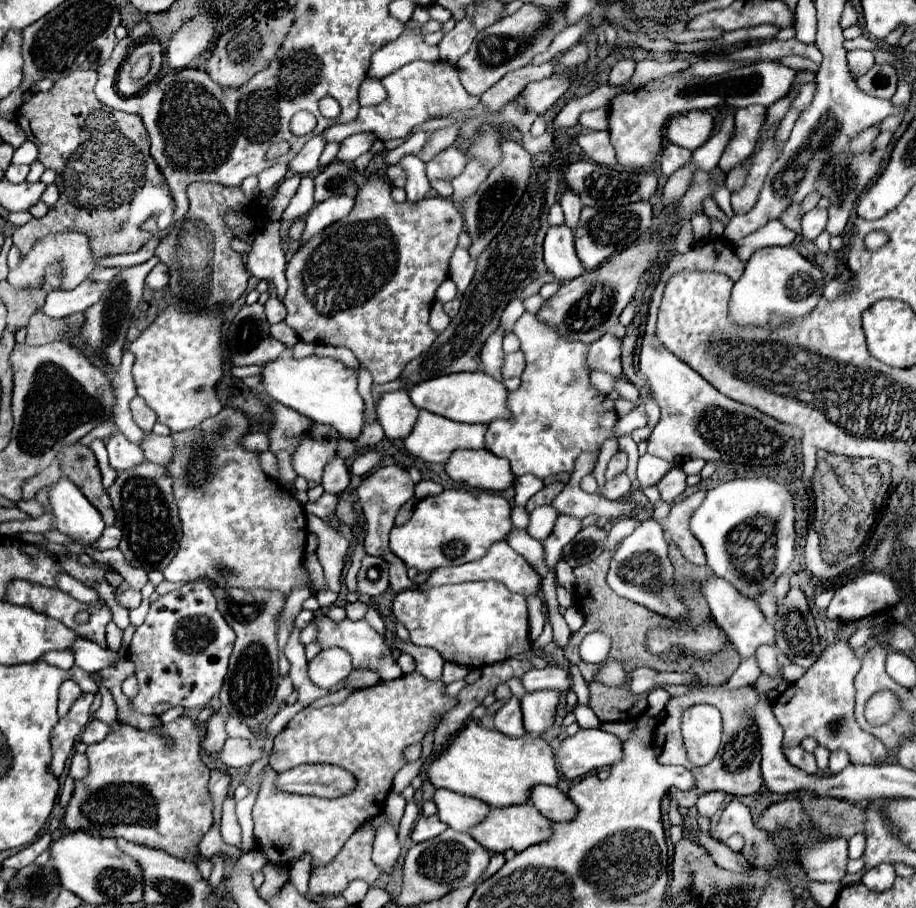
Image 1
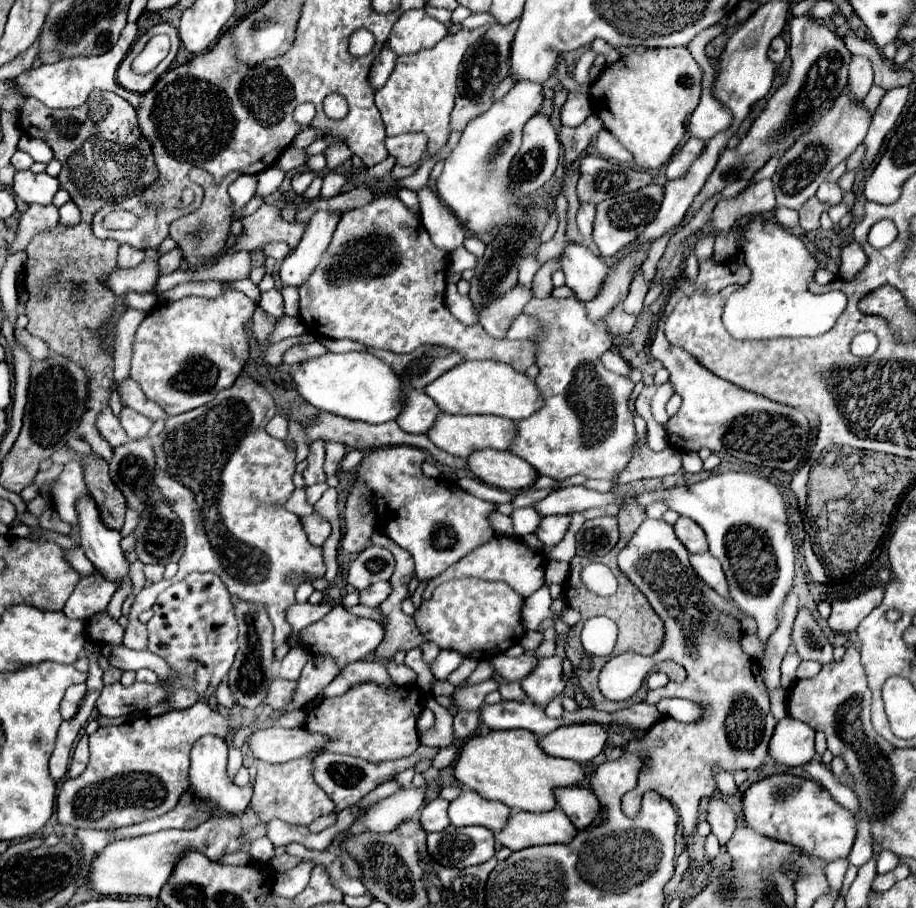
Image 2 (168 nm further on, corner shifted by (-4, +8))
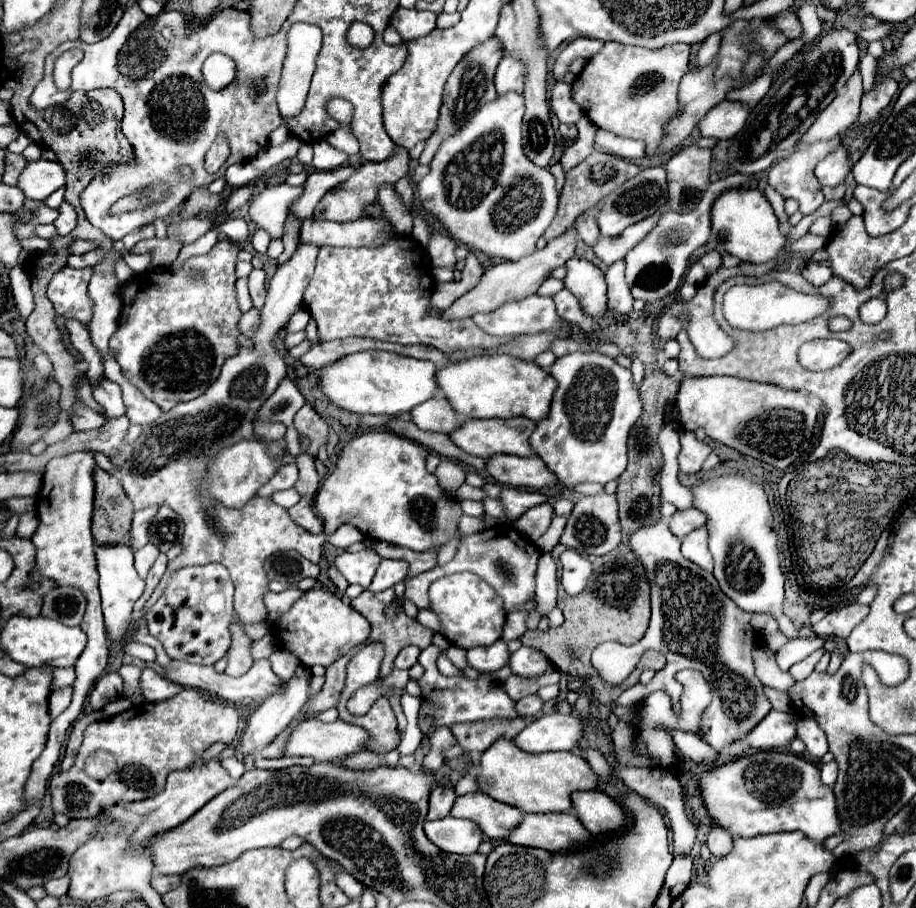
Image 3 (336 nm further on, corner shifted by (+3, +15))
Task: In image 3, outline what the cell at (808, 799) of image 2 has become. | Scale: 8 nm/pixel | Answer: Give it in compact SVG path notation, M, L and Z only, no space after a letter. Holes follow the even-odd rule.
M654 691L638 709L646 721L642 727L636 729L638 745L646 749L666 769L680 769L682 773L692 775L700 783L710 817L730 835L756 837L764 833L802 831L812 841L824 843L828 837L838 835L842 831L832 787L824 785L820 781L818 767L804 761L802 757L794 757L778 751L760 751L756 755L744 757L728 765L720 765L716 769L704 769L698 763L682 757L682 753L674 749L674 741L670 739L668 733L646 733L646 727L654 727L654 725L666 725L678 729L682 727L680 715L672 711L668 693Z

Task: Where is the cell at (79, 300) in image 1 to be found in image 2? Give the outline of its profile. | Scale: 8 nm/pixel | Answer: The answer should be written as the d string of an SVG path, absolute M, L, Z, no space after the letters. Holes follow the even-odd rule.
M159 248L149 250L147 258L139 266L129 268L129 270L119 268L111 272L111 276L107 278L107 286L115 292L115 296L123 296L129 290L135 290L141 294L151 292L159 278L159 264L157 264L159 256L161 256Z

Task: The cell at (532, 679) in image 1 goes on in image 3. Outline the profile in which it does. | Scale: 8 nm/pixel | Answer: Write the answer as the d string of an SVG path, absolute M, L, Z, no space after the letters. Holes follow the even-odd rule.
M498 639L488 647L468 649L468 665L480 673L494 673L504 665L508 665L508 661L510 661L510 651L502 639Z

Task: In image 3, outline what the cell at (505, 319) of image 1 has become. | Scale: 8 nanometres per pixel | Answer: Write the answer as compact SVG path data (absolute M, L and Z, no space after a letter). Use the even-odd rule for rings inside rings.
M506 93L488 101L478 109L468 125L462 125L436 151L430 173L418 183L418 197L426 211L438 217L456 243L468 249L480 249L490 257L504 261L520 261L536 251L536 241L544 235L558 209L558 193L554 189L554 175L548 169L530 163L522 151L520 127L524 115L524 95Z

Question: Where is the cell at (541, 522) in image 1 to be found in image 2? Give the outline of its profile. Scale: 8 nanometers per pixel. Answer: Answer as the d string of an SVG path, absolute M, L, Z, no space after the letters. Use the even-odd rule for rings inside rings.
M517 508L511 512L513 530L517 536L527 536L535 532L535 524L539 524L541 516L533 508Z

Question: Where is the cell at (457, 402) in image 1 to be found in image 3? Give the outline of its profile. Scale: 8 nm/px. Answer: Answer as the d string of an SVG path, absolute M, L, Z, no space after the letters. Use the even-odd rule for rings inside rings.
M476 355L464 361L448 363L436 373L438 391L448 399L452 409L460 417L490 419L490 417L528 417L532 421L542 419L550 409L550 399L556 389L556 381L540 369L536 363L520 361L518 357L504 355Z

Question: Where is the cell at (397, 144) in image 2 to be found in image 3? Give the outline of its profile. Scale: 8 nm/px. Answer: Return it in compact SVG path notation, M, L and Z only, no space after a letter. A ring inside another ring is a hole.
M396 147L396 153L384 161L378 161L378 163L362 163L360 169L344 183L340 183L338 187L330 189L316 205L314 209L314 217L316 219L324 219L324 221L356 221L362 217L362 209L364 205L376 201L376 191L382 183L396 183L400 177L408 175L408 151L406 149L400 149Z

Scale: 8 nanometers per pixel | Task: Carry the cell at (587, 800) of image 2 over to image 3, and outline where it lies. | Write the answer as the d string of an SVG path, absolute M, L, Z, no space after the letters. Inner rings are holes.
M576 791L572 793L572 809L580 823L592 833L616 831L624 825L622 807L602 791Z

